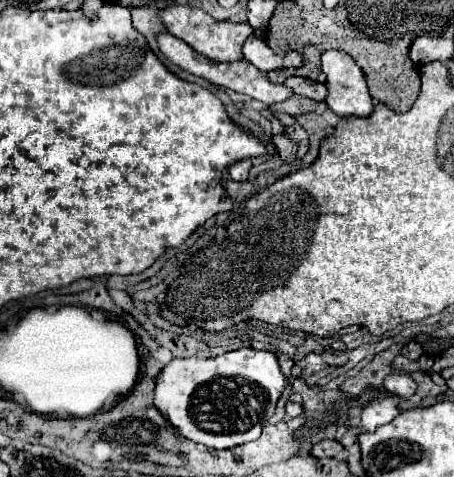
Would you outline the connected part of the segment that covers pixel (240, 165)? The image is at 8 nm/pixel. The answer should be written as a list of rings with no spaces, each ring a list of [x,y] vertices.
[[[251,159],[237,161],[229,167],[229,177],[233,181],[247,181],[249,179],[249,169],[251,169]]]

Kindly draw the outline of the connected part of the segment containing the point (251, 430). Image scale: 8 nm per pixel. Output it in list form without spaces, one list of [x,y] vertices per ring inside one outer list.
[[[247,347],[211,359],[173,359],[163,367],[155,381],[155,405],[183,437],[209,449],[231,449],[259,439],[261,421],[275,413],[275,405],[287,387],[289,381],[281,373],[277,355],[273,351],[257,351]]]

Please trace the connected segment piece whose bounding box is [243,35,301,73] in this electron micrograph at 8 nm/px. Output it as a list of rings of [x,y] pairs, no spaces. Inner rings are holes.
[[[255,35],[247,37],[247,41],[243,43],[243,55],[249,63],[253,63],[257,69],[261,69],[265,73],[269,73],[273,69],[281,69],[281,67],[299,67],[301,65],[299,53],[289,53],[285,57],[279,57],[269,49],[269,45],[263,39],[259,39]]]

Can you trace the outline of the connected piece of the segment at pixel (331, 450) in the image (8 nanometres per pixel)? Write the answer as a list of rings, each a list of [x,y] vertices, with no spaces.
[[[321,441],[313,445],[313,457],[345,457],[345,447],[339,441]]]

